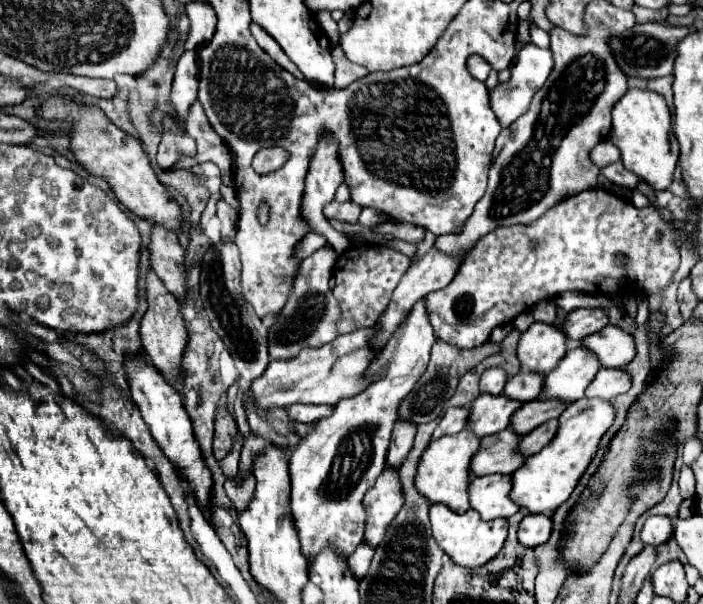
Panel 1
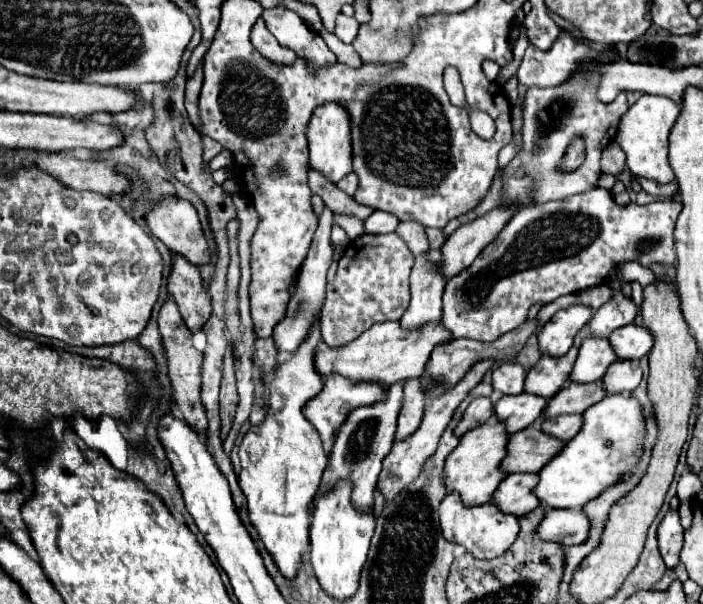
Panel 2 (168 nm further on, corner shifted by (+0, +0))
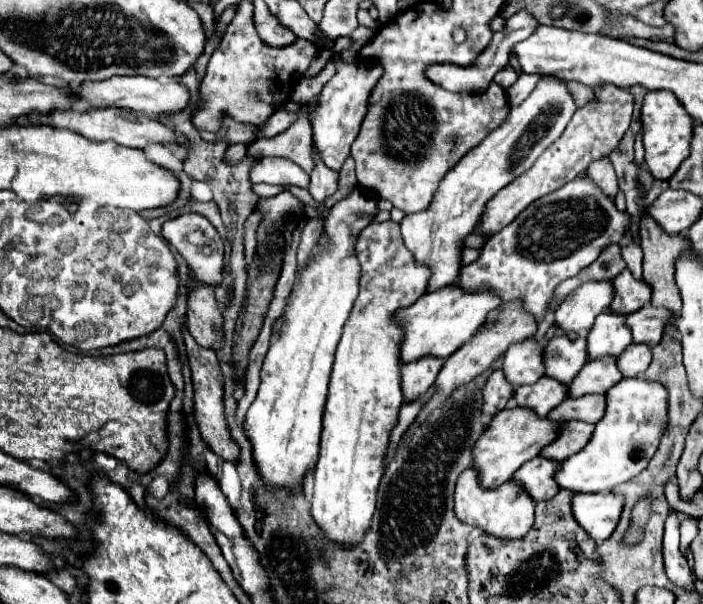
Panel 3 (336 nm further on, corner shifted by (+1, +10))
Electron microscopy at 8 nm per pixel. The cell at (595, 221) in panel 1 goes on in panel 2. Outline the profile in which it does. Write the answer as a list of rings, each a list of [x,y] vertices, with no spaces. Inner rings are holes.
[[[600,187],[576,197],[542,203],[540,207],[524,207],[510,219],[496,241],[488,245],[468,269],[460,271],[448,281],[444,291],[442,323],[456,339],[468,337],[482,343],[492,343],[500,335],[522,325],[528,319],[532,305],[548,305],[562,295],[596,287],[604,283],[608,271],[622,261],[638,261],[644,267],[650,267],[652,263],[674,265],[676,251],[672,233],[676,215],[680,215],[680,199],[656,201],[648,205],[630,203],[620,207],[612,199],[612,193]]]

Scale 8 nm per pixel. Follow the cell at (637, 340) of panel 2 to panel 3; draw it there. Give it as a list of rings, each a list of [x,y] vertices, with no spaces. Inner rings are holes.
[[[647,305],[639,311],[625,317],[625,325],[631,329],[633,343],[647,343],[657,345],[663,335],[663,325],[671,315],[665,309]]]

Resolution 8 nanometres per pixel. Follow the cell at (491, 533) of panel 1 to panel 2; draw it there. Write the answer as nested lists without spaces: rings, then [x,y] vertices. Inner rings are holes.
[[[452,491],[440,503],[440,527],[448,541],[464,545],[472,555],[476,555],[476,559],[494,559],[506,553],[516,541],[520,533],[520,519],[516,515],[500,511],[494,503],[464,507],[464,503],[460,503],[460,495]]]

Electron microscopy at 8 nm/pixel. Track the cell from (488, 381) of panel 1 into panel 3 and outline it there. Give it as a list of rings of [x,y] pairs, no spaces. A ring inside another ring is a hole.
[[[525,339],[521,343],[515,343],[507,349],[505,361],[503,361],[503,373],[505,379],[513,385],[531,385],[537,379],[543,377],[543,363],[541,363],[541,347],[539,343]]]

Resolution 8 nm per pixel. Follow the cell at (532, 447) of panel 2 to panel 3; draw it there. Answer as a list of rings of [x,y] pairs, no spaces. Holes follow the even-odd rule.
[[[569,421],[563,423],[563,427],[557,431],[555,441],[551,441],[547,447],[541,449],[541,457],[551,461],[563,461],[569,455],[583,449],[583,445],[589,441],[595,425],[581,423],[581,421]]]

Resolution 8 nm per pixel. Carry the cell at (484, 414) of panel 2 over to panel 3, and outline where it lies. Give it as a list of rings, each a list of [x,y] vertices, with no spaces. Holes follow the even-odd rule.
[[[497,369],[491,373],[491,377],[487,379],[485,387],[483,387],[483,409],[481,413],[485,417],[489,415],[495,415],[497,411],[501,411],[507,401],[511,399],[511,393],[513,393],[513,387],[505,381],[503,373]]]

